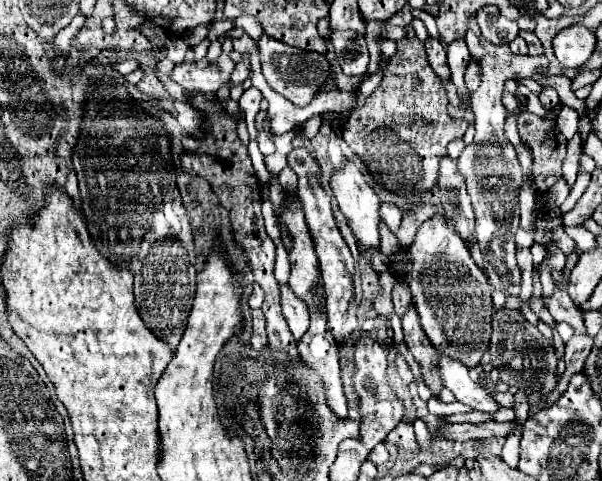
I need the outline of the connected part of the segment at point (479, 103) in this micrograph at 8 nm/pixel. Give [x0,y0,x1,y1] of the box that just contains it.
[457,16,549,292]

